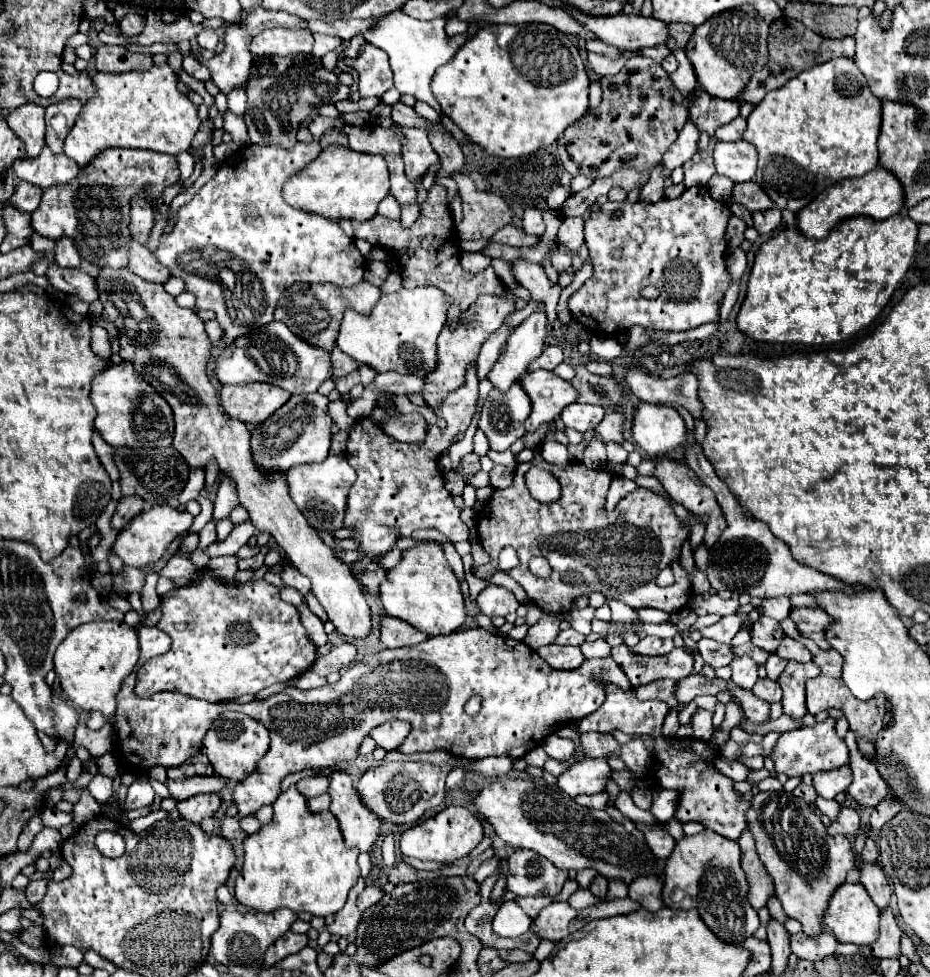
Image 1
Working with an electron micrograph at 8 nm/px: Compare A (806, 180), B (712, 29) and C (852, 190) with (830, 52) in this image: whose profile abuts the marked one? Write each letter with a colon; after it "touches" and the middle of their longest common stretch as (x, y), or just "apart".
A: touches (803, 71)
B: touches (759, 69)
C: apart

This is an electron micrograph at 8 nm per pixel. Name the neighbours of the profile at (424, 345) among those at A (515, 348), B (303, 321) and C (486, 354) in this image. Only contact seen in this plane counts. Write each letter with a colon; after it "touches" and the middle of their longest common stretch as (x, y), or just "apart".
A: apart
B: touches (357, 312)
C: apart

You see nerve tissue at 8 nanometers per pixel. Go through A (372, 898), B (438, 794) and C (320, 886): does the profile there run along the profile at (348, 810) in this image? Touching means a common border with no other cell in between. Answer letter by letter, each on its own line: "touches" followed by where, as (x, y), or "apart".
A: apart
B: touches (363, 803)
C: touches (341, 833)

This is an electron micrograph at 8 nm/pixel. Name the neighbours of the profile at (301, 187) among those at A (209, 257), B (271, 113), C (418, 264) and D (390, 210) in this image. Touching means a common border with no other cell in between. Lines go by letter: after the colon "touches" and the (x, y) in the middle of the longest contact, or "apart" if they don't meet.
A: touches (300, 208)
B: apart
C: touches (365, 220)
D: touches (380, 202)

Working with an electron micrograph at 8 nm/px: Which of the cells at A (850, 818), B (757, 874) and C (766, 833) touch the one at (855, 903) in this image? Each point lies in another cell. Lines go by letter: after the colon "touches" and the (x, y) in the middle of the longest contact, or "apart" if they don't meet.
A: apart
B: apart
C: touches (828, 901)

